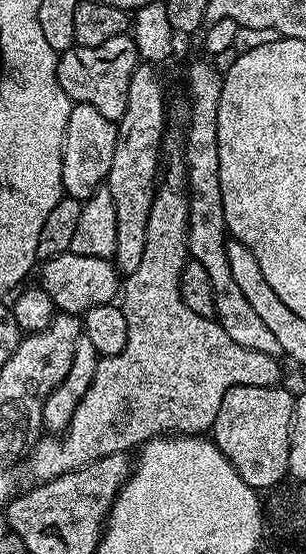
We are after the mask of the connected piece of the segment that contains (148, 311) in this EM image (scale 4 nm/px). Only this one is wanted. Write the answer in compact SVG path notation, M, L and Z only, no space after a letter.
M166 129L163 139L164 158L163 165L159 170L159 181L157 189L153 196L151 204L151 216L147 216L147 244L143 244L143 257L139 260L139 268L135 268L135 272L131 272L123 282L123 297L120 299L119 305L121 311L125 314L127 320L127 344L123 348L123 352L119 352L115 356L104 356L98 361L95 368L95 378L91 380L91 388L87 388L87 392L83 396L83 400L79 400L79 408L75 408L75 412L71 416L69 426L64 432L57 436L42 436L37 439L36 444L27 455L27 463L29 462L29 474L38 483L50 482L59 476L63 476L72 470L78 470L86 466L88 462L99 460L103 456L111 456L112 454L125 454L129 449L140 448L154 436L201 436L206 432L212 431L215 424L215 416L219 404L223 400L223 396L231 388L236 386L276 386L282 381L281 366L277 363L278 359L271 354L264 354L258 350L251 348L243 348L243 344L235 344L235 340L231 340L231 336L227 336L227 332L223 332L223 328L213 318L204 318L195 312L191 312L191 308L187 308L187 304L181 295L181 276L186 262L190 261L189 256L189 196L187 193L187 175L185 172L185 156L182 150L183 134L180 129Z

